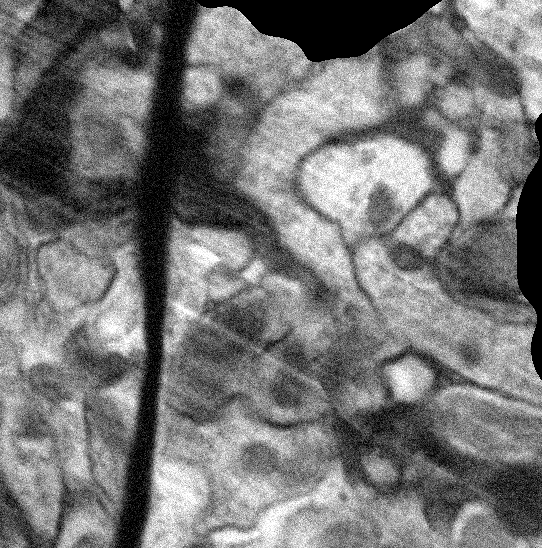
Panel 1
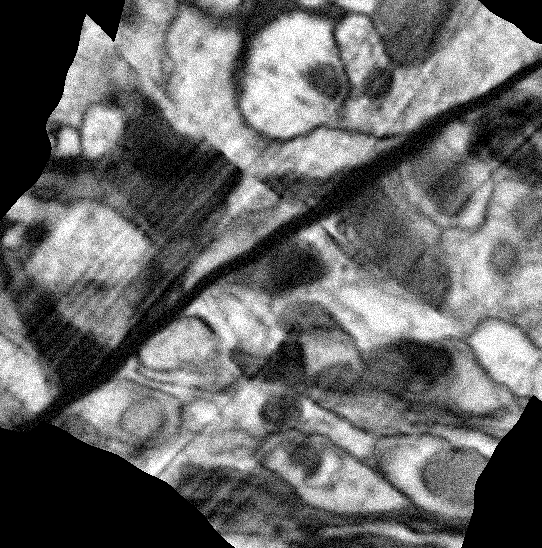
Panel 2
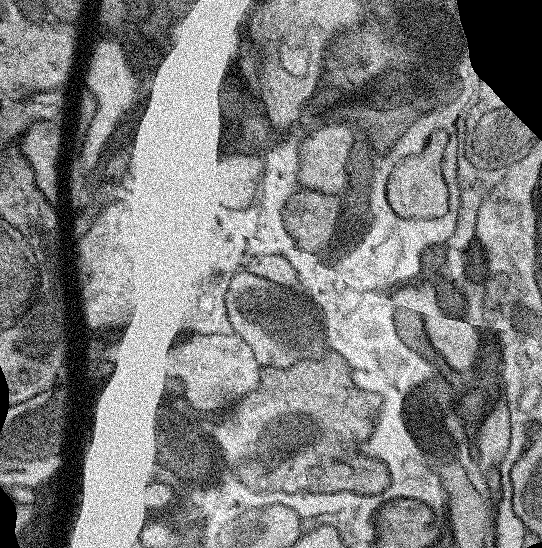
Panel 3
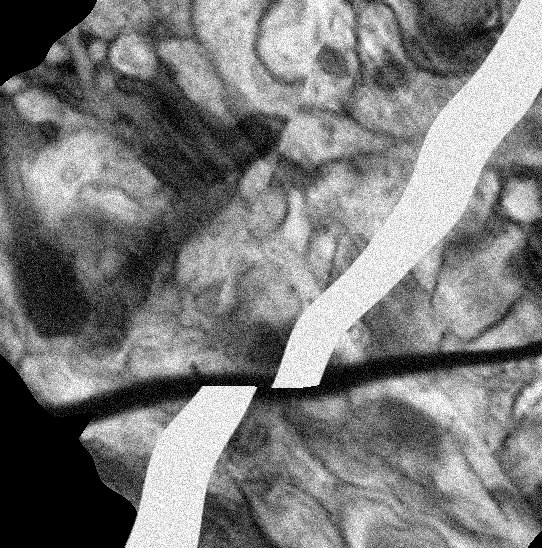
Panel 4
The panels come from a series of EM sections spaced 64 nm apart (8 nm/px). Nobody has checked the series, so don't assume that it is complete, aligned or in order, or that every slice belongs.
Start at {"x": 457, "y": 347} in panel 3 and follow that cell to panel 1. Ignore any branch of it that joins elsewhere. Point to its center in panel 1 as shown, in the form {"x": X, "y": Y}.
{"x": 131, "y": 403}

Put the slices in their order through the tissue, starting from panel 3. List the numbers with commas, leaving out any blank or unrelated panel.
3, 4, 1, 2

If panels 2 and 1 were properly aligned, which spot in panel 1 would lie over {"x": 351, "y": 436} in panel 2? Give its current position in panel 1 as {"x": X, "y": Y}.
{"x": 81, "y": 455}

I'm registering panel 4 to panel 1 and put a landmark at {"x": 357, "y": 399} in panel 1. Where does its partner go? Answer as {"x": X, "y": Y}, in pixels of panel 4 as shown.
{"x": 503, "y": 245}

